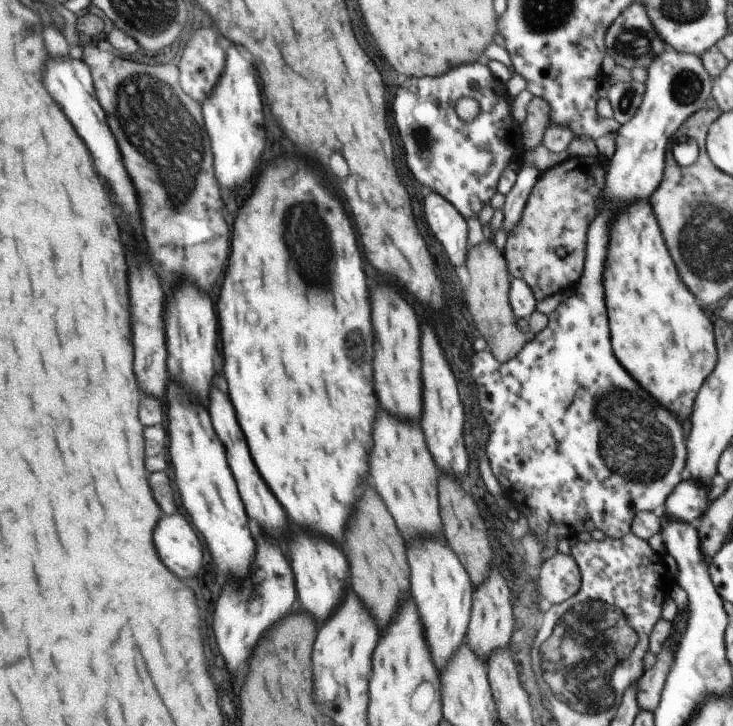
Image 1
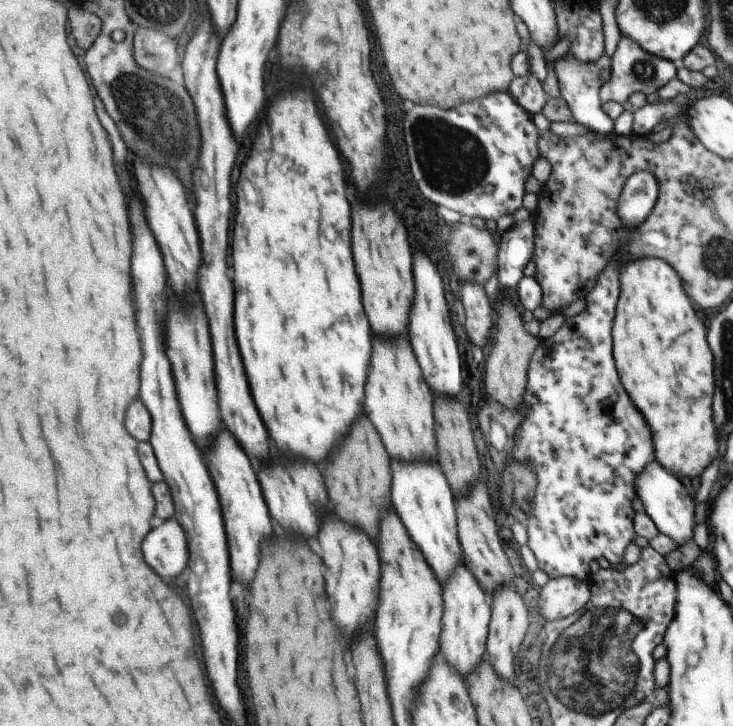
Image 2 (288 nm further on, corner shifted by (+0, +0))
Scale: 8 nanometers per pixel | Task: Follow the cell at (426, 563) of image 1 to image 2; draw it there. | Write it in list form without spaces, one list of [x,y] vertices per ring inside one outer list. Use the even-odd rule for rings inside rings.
[[[397,458],[393,462],[393,490],[391,504],[409,530],[409,538],[421,548],[421,554],[437,574],[441,588],[449,584],[455,576],[457,568],[463,564],[461,542],[457,542],[459,530],[455,530],[455,514],[457,506],[453,506],[453,490],[449,480],[437,460],[417,460],[417,462],[401,462]]]

